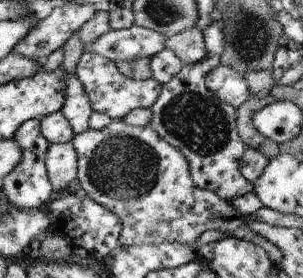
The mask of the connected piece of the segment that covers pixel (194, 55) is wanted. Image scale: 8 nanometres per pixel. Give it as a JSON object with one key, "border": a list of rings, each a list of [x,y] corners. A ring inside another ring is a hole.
{"border":[[[196,25],[168,36],[165,40],[165,48],[173,51],[182,61],[183,66],[197,63],[206,57],[204,33]]]}

